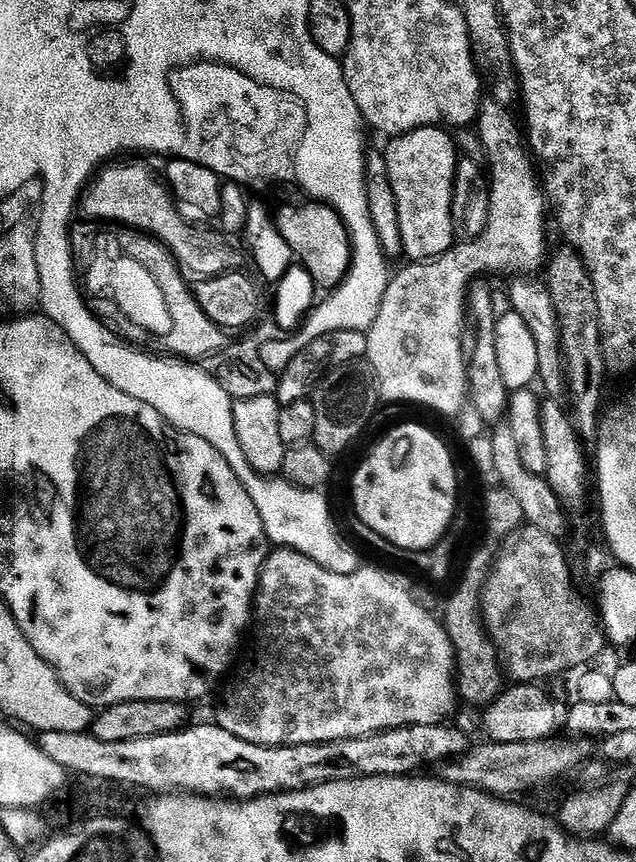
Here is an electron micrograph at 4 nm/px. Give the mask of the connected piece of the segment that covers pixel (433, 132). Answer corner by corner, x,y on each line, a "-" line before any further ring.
441,127
419,128
401,136
391,137
388,148
383,149
386,158
386,170
390,174
390,186
394,186
394,198
398,198
398,222
402,222
402,246
404,256
412,262
437,260
444,252
454,246
451,206
452,188
455,186
456,144
452,141
453,133

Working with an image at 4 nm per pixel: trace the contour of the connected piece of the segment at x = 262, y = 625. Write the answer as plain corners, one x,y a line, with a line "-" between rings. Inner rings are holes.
277,547
275,550
269,551
268,557
264,560
263,566
260,568
260,577
256,583
256,594
252,605
252,616
250,619
250,636
252,632
252,641
248,644
248,649
244,652
244,661
240,665
235,665
234,671
231,673
230,679
223,685
224,688
224,705
217,710
214,716
214,723
222,730
227,730
229,734
234,734
234,738
242,738
242,742
254,742
258,746
274,746
281,748
282,746
298,746
299,744
321,744
322,742
334,742
335,740
349,740
350,738
358,738
359,736
372,736
376,732
385,732
386,730
394,730
395,728
409,728
410,726
418,726
419,724
438,724
449,719
448,715
455,710
458,705
457,693
457,666
456,666
456,650
452,646
452,640
448,636
448,631
444,629
443,623
439,619
436,620
403,588
400,584
395,584
386,573
380,568
368,568
361,566
356,572
350,574
342,574
341,572
331,572
322,566
318,566
318,562
314,562
310,558
306,558
306,554
296,552
293,548

